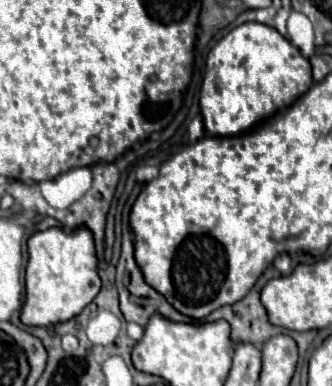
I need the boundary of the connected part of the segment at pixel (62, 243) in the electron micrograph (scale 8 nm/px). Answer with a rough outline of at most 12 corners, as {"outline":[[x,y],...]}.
{"outline":[[87,228],[27,240],[25,326],[79,316],[99,294]]}

